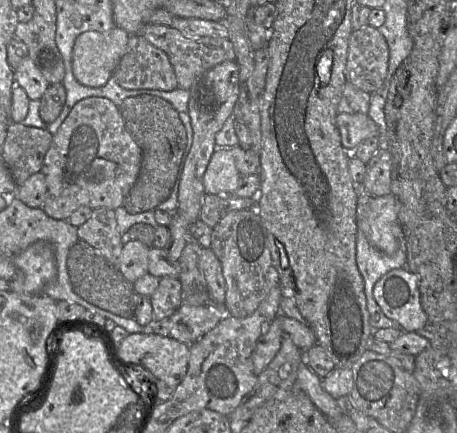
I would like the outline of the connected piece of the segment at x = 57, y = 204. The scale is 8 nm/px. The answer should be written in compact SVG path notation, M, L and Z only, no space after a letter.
M87 97L77 102L71 109L68 116L62 122L57 132L53 135L51 145L45 155L41 172L46 178L47 194L45 201L41 207L45 213L53 219L67 221L70 215L79 207L88 207L91 209L109 208L117 209L122 207L124 198L127 196L133 185L137 181L138 174L142 163L142 149L132 134L126 127L126 124L120 114L119 107L111 100L105 97Z

